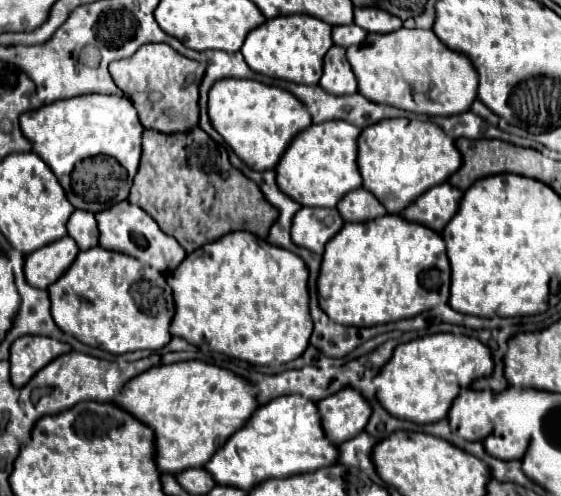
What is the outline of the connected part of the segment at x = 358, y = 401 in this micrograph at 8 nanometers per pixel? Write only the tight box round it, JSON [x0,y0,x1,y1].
[316,389,372,445]

